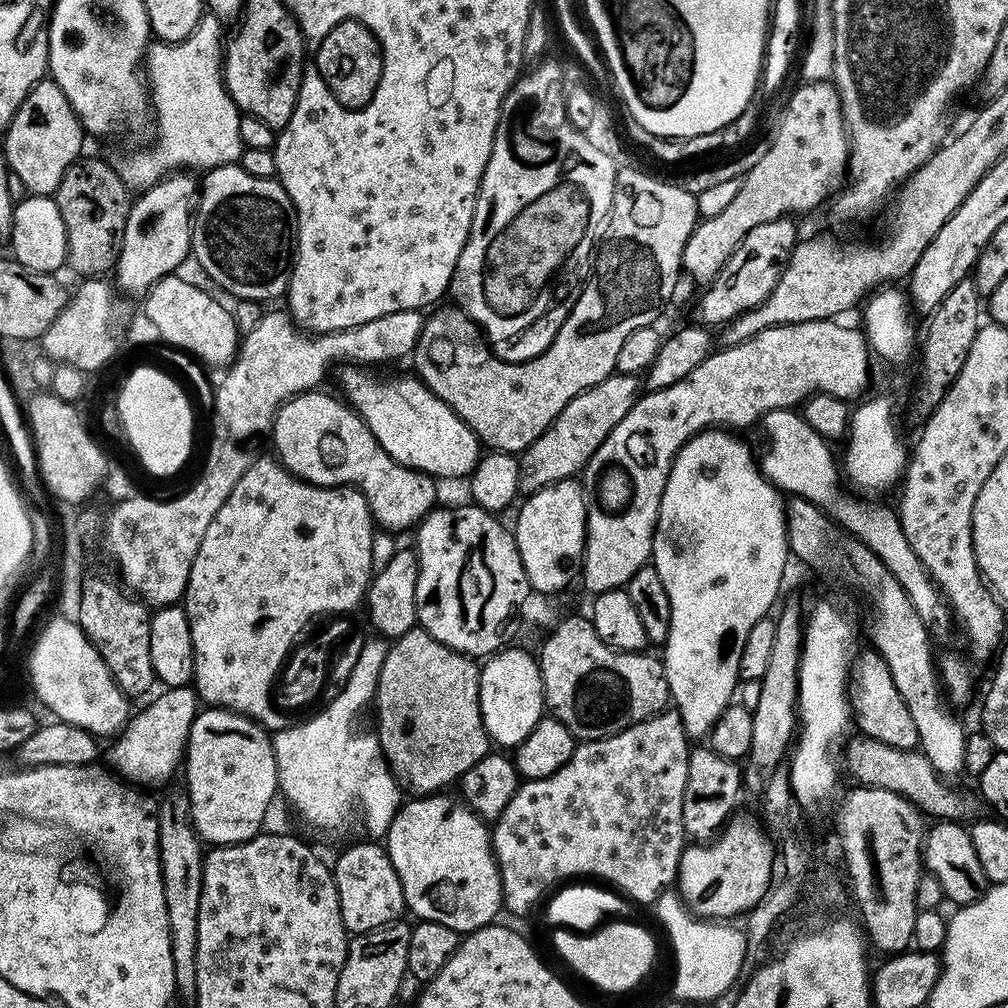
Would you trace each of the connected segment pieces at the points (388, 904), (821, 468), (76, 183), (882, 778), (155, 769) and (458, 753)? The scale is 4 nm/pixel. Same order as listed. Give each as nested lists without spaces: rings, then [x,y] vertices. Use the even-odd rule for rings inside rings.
[[[379,843],[352,844],[331,865],[336,879],[338,902],[342,910],[342,922],[349,933],[373,932],[387,924],[395,924],[405,915],[406,905],[402,894],[402,882],[390,862],[387,851]]]
[[[790,408],[769,410],[762,417],[764,432],[768,435],[768,445],[764,453],[759,453],[758,463],[760,471],[767,480],[779,488],[781,493],[793,494],[816,504],[849,537],[861,540],[872,553],[876,555],[890,574],[898,578],[898,586],[906,590],[910,602],[914,602],[914,610],[927,624],[929,629],[944,627],[950,617],[950,610],[943,593],[936,587],[936,583],[922,566],[920,559],[914,554],[914,546],[906,542],[906,534],[900,525],[900,518],[895,507],[887,508],[884,504],[871,504],[868,500],[859,500],[856,496],[844,492],[840,485],[842,481],[842,468],[832,457],[829,441],[804,420],[799,411]]]
[[[77,160],[66,170],[54,199],[66,226],[67,267],[72,267],[80,278],[100,278],[111,273],[119,258],[123,230],[134,201],[115,167],[100,160]]]
[[[849,739],[844,760],[842,756],[843,767],[844,764],[848,767],[848,772],[856,779],[854,781],[857,785],[894,790],[894,794],[902,794],[907,800],[917,804],[925,817],[935,818],[940,822],[971,821],[977,815],[975,812],[982,808],[975,791],[963,792],[960,788],[951,788],[948,785],[951,783],[936,772],[931,762],[924,757],[923,752],[896,749],[894,746],[873,739],[859,739]]]
[[[195,687],[164,688],[161,693],[161,696],[153,695],[147,701],[149,704],[137,716],[135,713],[129,719],[111,741],[112,749],[108,752],[109,758],[112,759],[111,767],[127,783],[140,790],[152,790],[148,788],[164,790],[173,783],[172,775],[175,772],[177,775],[186,755],[190,726],[198,711]]]
[[[419,626],[391,641],[377,682],[374,732],[380,739],[389,770],[405,793],[413,797],[439,793],[447,789],[444,788],[447,784],[455,785],[470,766],[489,755],[490,741],[480,709],[480,669],[473,657],[442,646],[442,642]]]

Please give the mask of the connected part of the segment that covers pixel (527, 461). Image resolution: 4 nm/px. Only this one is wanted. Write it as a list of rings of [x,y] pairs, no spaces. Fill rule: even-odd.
[[[613,374],[598,382],[598,386],[588,388],[570,402],[566,402],[562,414],[558,414],[558,418],[550,422],[547,430],[533,444],[519,453],[520,492],[531,494],[583,473],[594,450],[602,446],[610,430],[614,430],[614,426],[618,426],[618,422],[626,418],[626,414],[636,403],[641,391],[639,383],[641,381],[637,377]]]

